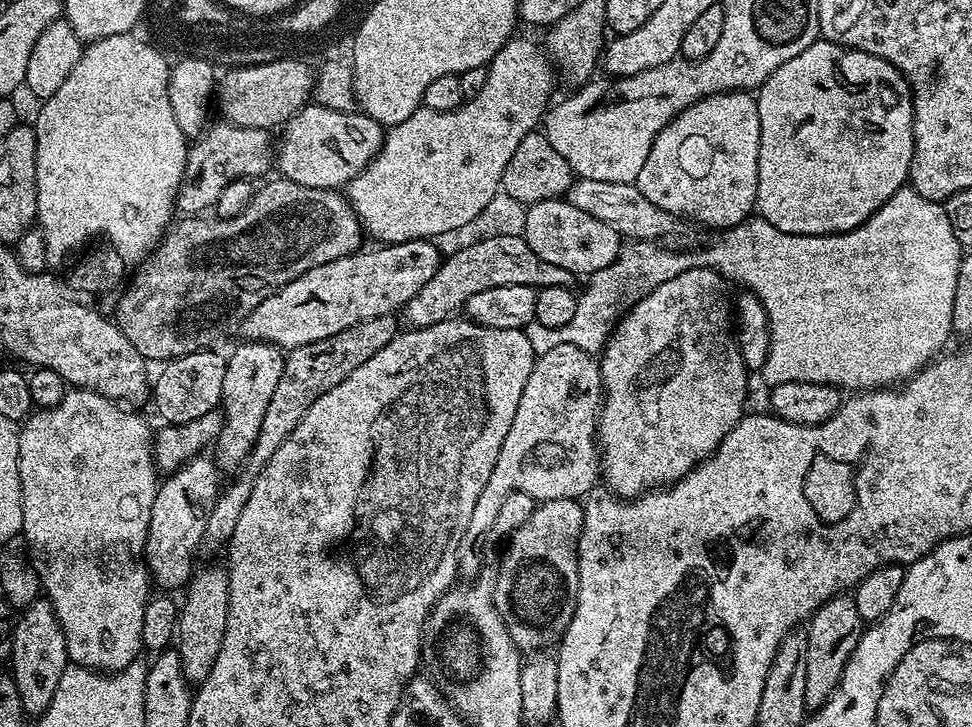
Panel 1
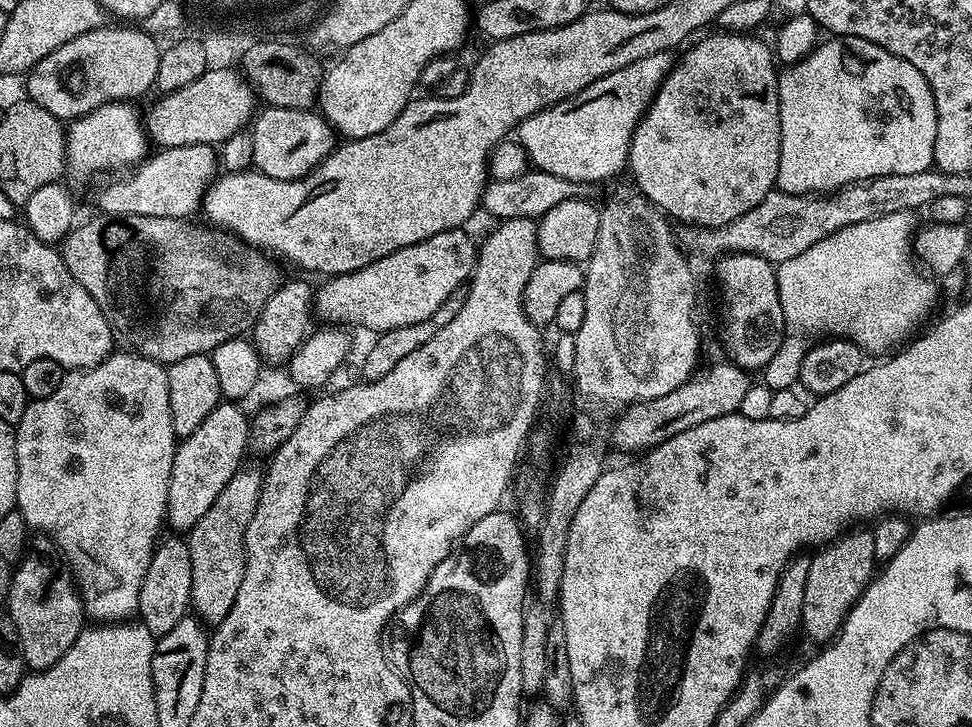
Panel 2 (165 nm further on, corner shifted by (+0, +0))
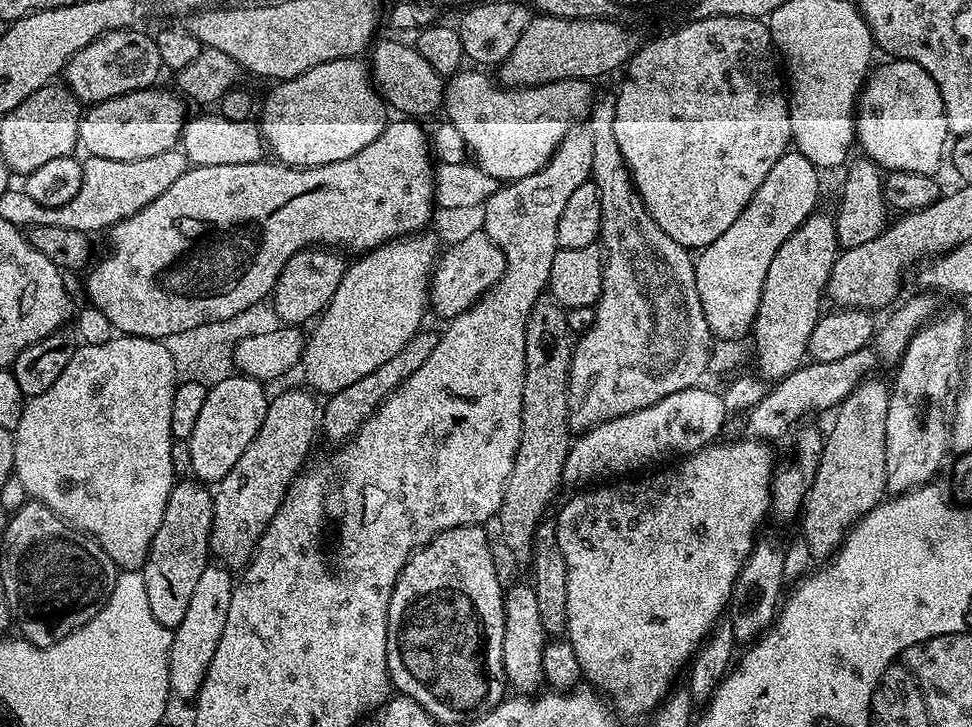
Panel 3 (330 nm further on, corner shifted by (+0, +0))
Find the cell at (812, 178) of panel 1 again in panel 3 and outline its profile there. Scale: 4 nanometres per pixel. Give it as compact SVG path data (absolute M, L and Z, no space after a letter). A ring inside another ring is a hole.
M895 58L887 62L889 64L882 65L880 69L877 67L865 80L864 87L860 89L860 99L856 101L855 115L858 148L861 148L874 163L881 164L876 166L888 172L913 172L936 176L939 173L940 163L943 160L945 163L946 145L950 140L946 114L942 106L942 94L934 78L930 78L930 74L926 74L922 66L909 60Z

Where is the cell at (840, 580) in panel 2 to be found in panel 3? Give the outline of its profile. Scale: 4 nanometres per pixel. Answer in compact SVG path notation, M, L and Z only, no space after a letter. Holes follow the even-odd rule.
M877 378L863 380L849 396L835 409L832 429L827 429L824 437L822 458L818 462L818 474L814 474L814 486L804 499L802 537L809 544L813 557L831 557L838 545L848 535L848 530L861 520L870 510L877 508L886 496L886 410L890 395L889 385Z

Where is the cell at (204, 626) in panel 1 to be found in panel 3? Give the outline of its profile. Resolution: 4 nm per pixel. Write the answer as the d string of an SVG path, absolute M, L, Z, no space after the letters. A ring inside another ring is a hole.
M288 388L269 399L266 418L262 418L262 430L254 434L254 442L250 442L242 458L234 462L234 470L230 470L230 474L226 474L226 478L222 478L219 484L215 485L212 497L214 518L208 546L211 555L229 570L243 569L251 560L257 544L264 537L264 531L268 529L268 523L272 521L274 514L278 514L289 486L309 463L308 451L312 448L312 439L315 438L316 432L318 436L318 404L316 408L317 397L311 391L300 388Z

